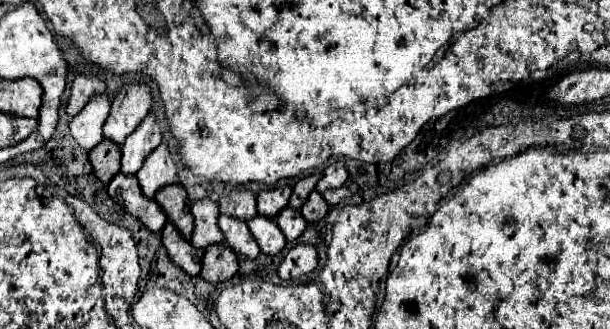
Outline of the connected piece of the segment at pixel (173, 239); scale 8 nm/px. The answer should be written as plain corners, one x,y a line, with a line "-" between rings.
166,223
164,231
162,231
162,243
166,245
168,257
174,261
174,265
178,265
180,269
184,269
190,275
200,273
204,251
194,249
190,245
190,241
186,241
172,223

